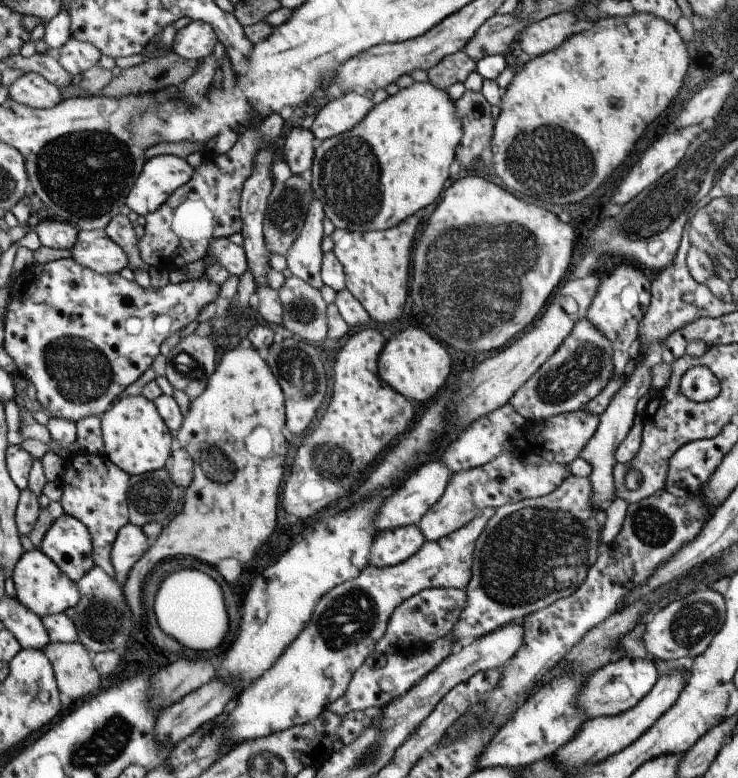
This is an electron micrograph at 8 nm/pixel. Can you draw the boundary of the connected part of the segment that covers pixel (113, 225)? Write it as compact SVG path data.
M117 214L105 226L104 234L117 246L123 248L125 256L127 256L127 266L130 271L133 270L148 270L147 264L141 262L139 252L137 252L138 239L135 237L133 227L127 219L127 216Z

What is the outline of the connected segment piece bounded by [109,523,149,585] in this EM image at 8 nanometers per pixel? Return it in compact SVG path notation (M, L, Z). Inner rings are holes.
M125 524L117 530L115 540L111 542L109 562L113 568L113 579L117 584L126 582L127 574L132 570L133 564L141 558L141 554L149 548L145 534L141 534L141 527Z

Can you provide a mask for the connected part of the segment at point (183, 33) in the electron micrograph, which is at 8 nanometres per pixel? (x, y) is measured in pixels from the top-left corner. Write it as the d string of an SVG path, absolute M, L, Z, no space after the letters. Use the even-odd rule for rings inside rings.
M191 21L187 26L176 30L171 51L179 58L185 60L201 60L213 51L215 46L215 32L209 24L199 21Z

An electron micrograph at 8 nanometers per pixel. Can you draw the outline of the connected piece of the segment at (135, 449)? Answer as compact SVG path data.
M123 396L114 401L100 417L104 456L127 475L161 470L171 455L173 434L161 421L155 406L143 396Z

